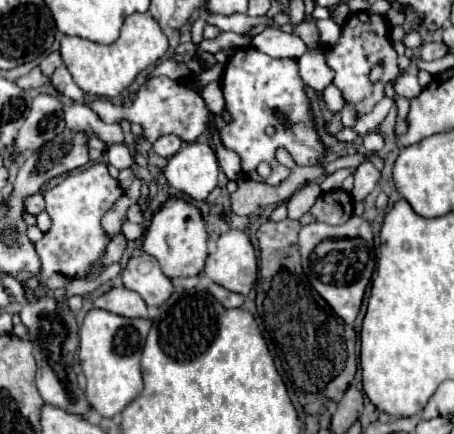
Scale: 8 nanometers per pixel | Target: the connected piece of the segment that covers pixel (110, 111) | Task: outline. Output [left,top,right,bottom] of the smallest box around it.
[89,98,123,122]

